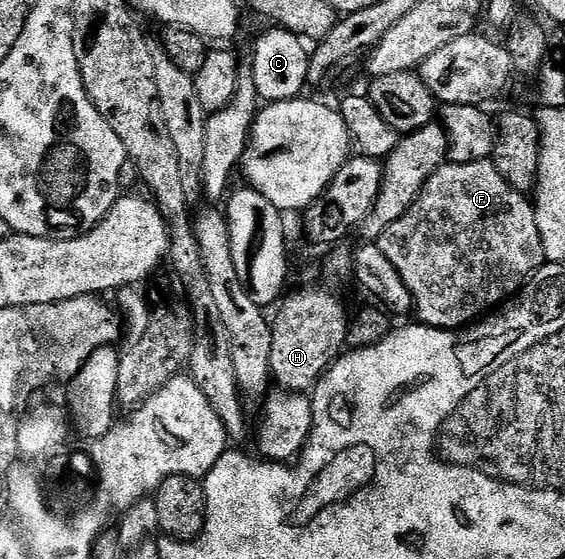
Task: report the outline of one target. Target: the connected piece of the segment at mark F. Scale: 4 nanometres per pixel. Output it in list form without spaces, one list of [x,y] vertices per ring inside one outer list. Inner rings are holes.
[[[490,160],[467,164],[447,162],[435,170],[404,218],[396,218],[396,222],[384,230],[380,247],[412,294],[417,319],[431,328],[447,330],[465,329],[487,310],[497,309],[521,292],[546,260],[533,203],[508,186]]]

